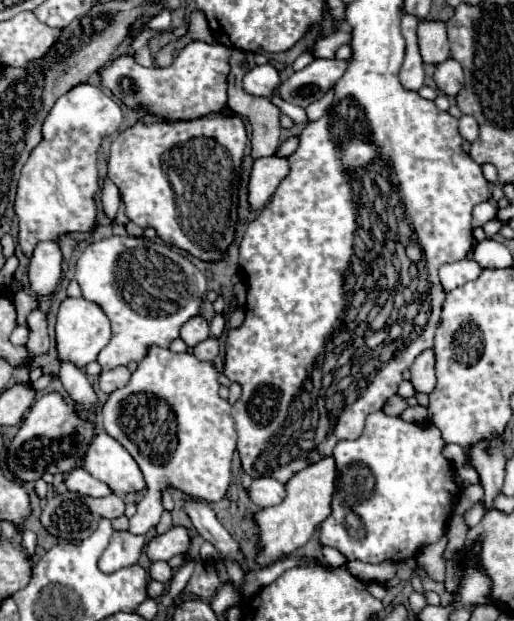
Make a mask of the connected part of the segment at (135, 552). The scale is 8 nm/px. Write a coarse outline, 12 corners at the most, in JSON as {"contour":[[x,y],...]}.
{"contour":[[116,531],[98,567],[114,573],[138,563],[146,539]]}

